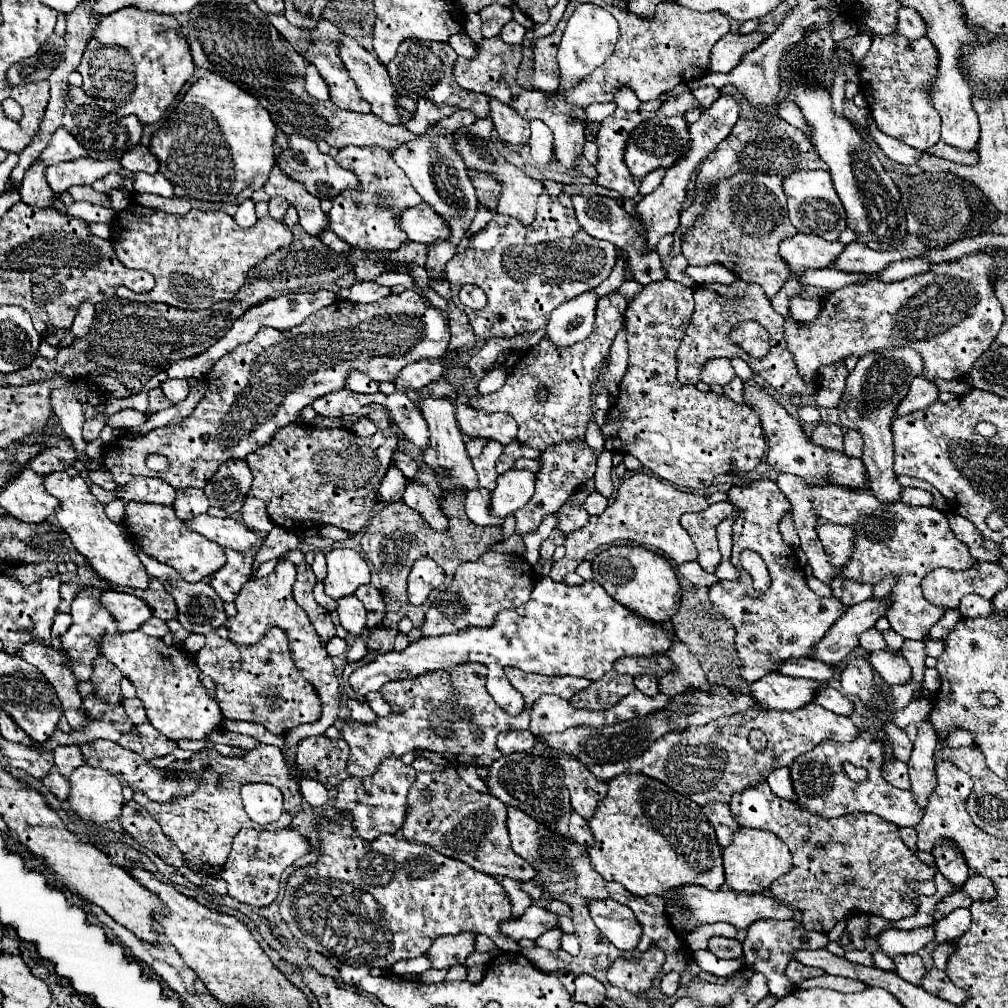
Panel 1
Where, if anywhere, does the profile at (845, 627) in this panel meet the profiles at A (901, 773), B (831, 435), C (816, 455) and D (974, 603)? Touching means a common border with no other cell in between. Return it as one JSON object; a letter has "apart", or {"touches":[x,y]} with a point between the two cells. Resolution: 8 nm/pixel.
{"A":"apart","B":"apart","C":"apart","D":"apart"}

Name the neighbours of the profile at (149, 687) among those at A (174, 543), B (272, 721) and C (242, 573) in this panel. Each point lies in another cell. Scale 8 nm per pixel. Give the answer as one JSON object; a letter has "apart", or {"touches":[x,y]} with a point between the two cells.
{"A":"apart","B":{"touches":[220,709]},"C":"apart"}

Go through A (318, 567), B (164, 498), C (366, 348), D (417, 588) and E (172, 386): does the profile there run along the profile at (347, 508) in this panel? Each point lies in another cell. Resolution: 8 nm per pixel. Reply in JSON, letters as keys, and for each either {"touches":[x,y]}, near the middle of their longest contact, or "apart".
{"A":"apart","B":"apart","C":{"touches":[271,438]},"D":"apart","E":"apart"}

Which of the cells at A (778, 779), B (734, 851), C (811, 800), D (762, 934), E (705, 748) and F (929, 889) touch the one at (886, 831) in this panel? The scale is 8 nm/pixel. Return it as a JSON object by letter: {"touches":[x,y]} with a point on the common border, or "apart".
{"A":{"touches":[776,794]},"B":{"touches":[778,838]},"C":{"touches":[845,814]},"D":{"touches":[810,930]},"E":{"touches":[744,789]},"F":{"touches":[917,881]}}

